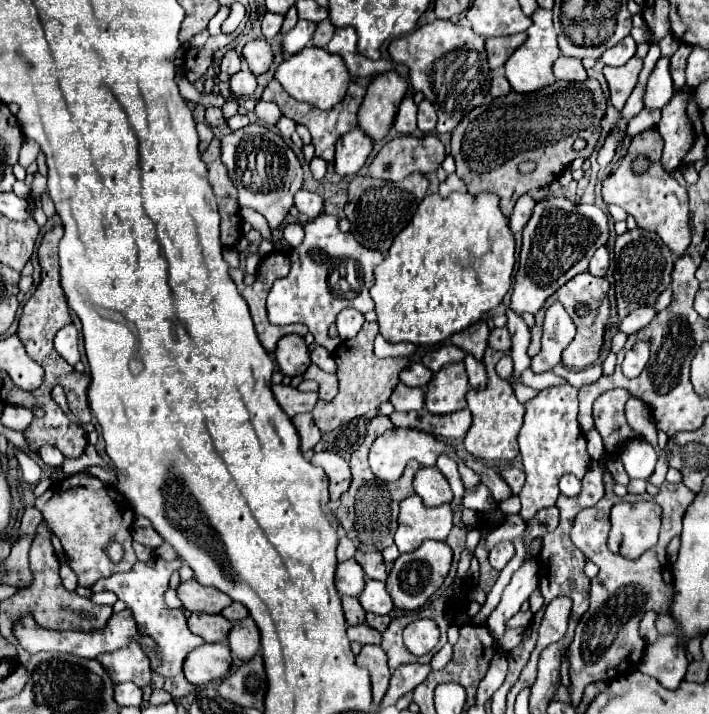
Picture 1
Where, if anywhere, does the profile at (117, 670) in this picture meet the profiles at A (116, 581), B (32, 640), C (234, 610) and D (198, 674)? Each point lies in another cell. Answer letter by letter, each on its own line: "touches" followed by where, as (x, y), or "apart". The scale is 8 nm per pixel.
A: touches (150, 664)
B: touches (123, 649)
C: apart
D: apart

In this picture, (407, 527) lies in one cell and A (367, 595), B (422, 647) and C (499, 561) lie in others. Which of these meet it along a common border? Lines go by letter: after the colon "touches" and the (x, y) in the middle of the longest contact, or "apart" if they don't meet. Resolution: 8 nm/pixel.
A: apart
B: apart
C: apart

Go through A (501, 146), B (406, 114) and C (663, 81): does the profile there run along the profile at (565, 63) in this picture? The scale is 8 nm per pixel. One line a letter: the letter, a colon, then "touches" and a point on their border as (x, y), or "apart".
A: touches (571, 81)
B: apart
C: apart

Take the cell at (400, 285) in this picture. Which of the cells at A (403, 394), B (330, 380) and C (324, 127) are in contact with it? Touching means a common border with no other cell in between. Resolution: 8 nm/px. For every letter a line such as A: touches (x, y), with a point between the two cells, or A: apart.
A: apart
B: apart
C: apart

